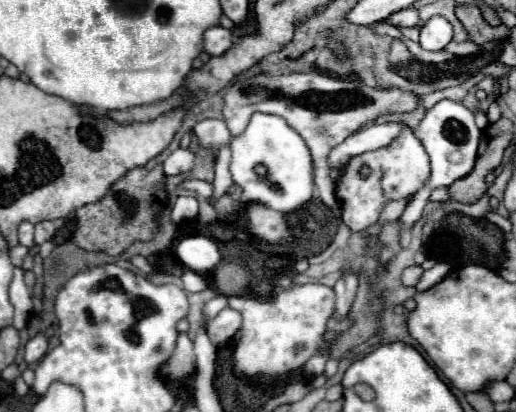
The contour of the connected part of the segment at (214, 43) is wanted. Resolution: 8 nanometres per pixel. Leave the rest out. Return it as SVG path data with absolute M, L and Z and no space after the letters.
M210 26L204 32L204 50L212 56L222 56L232 46L232 32L222 26Z

